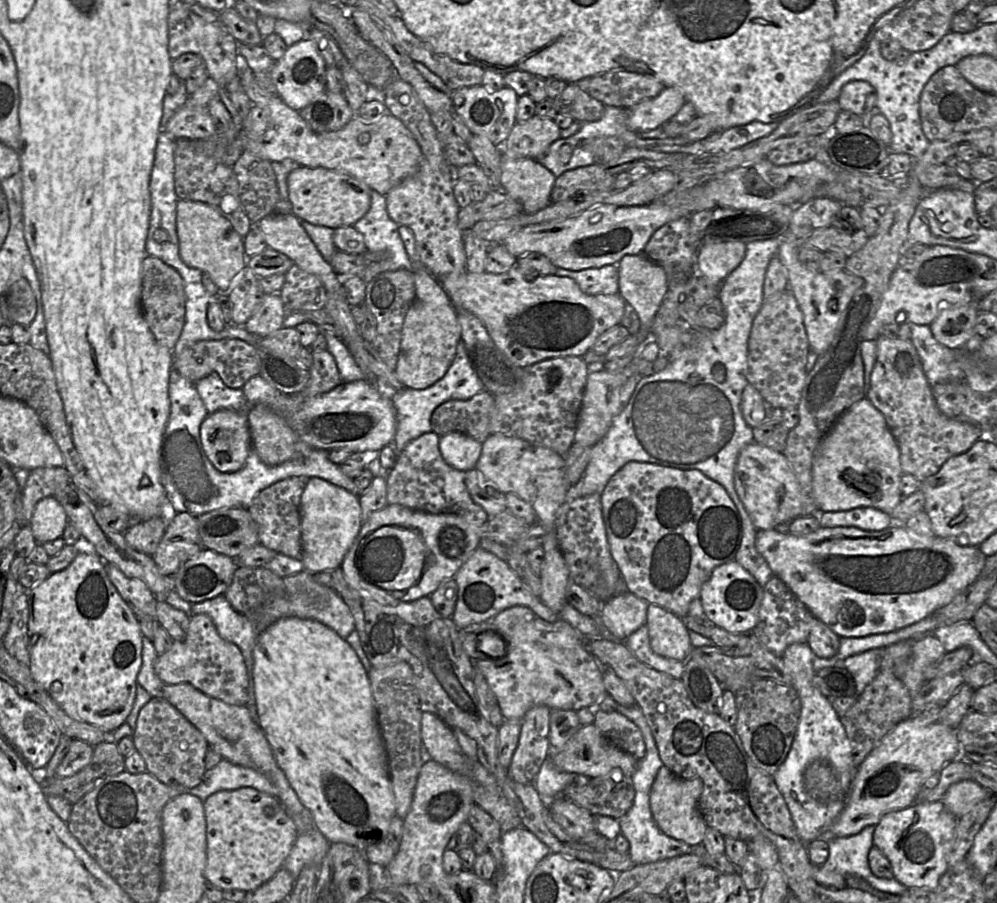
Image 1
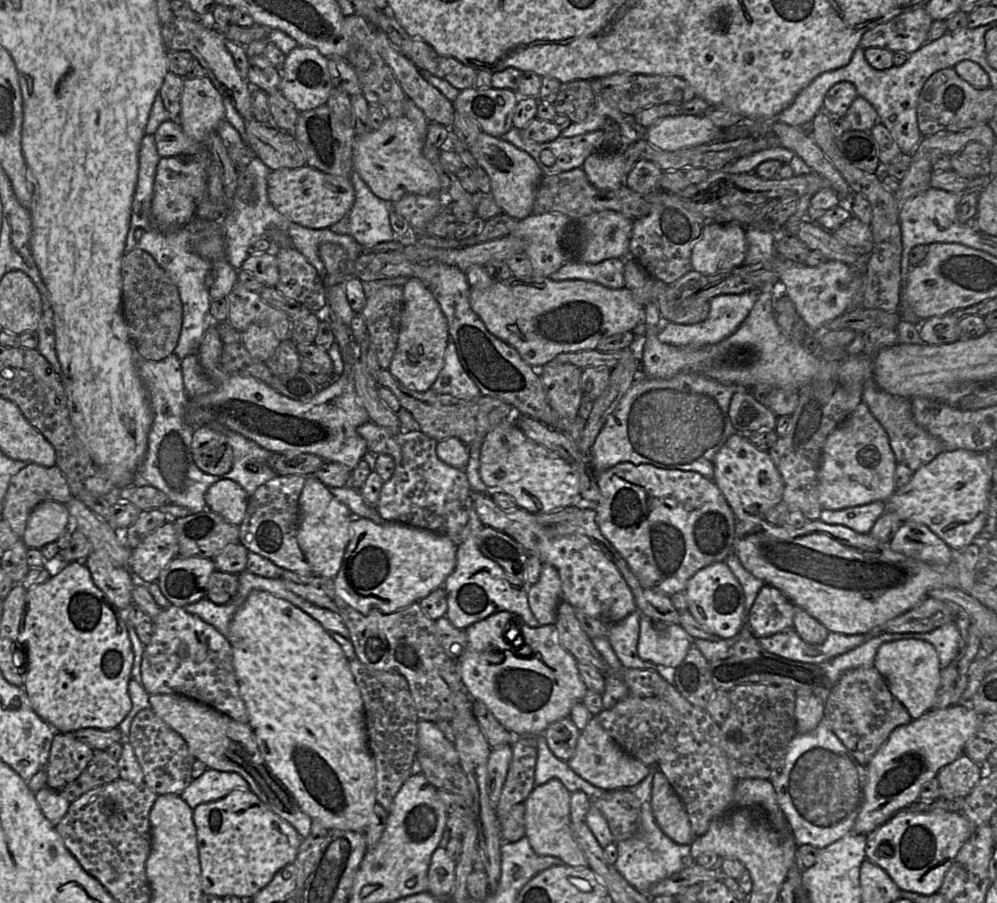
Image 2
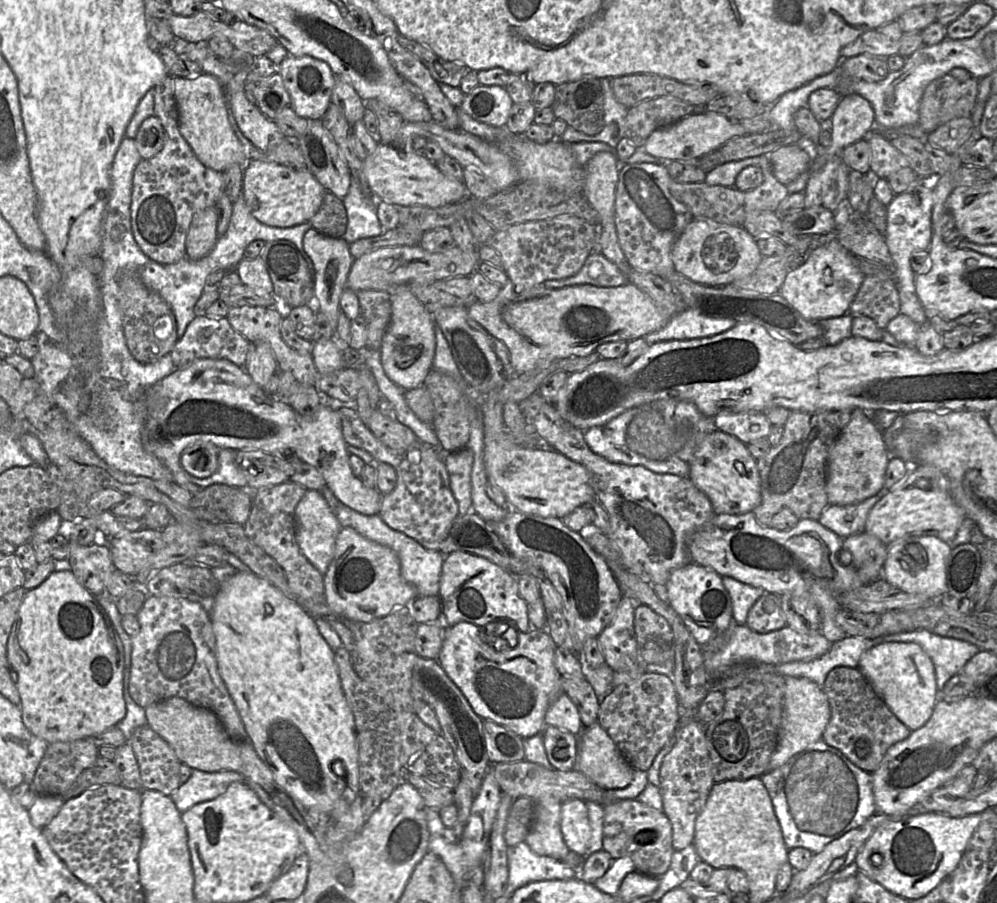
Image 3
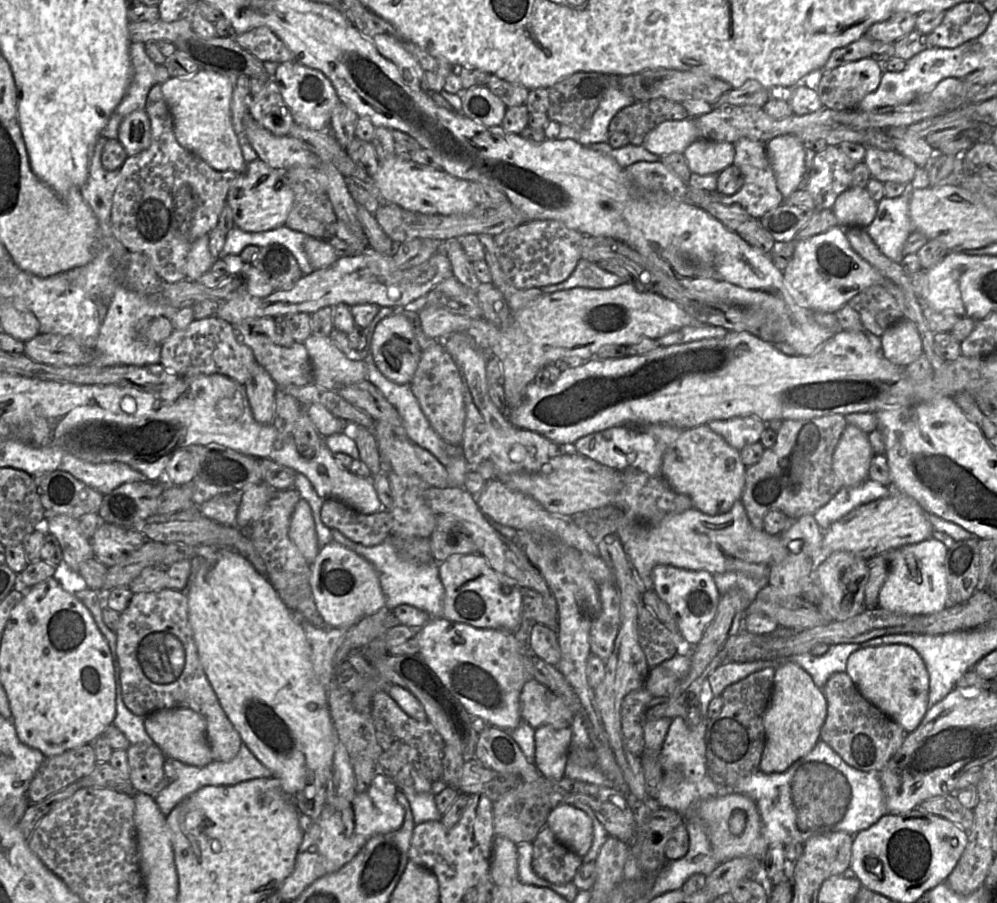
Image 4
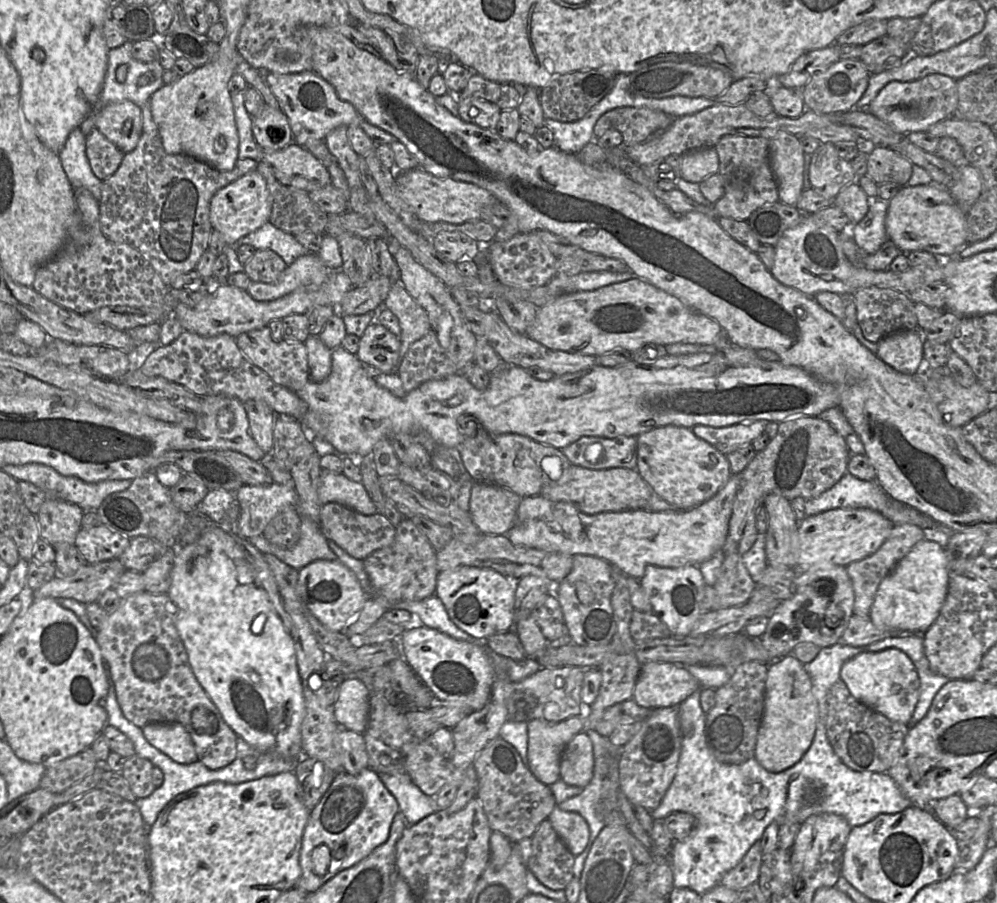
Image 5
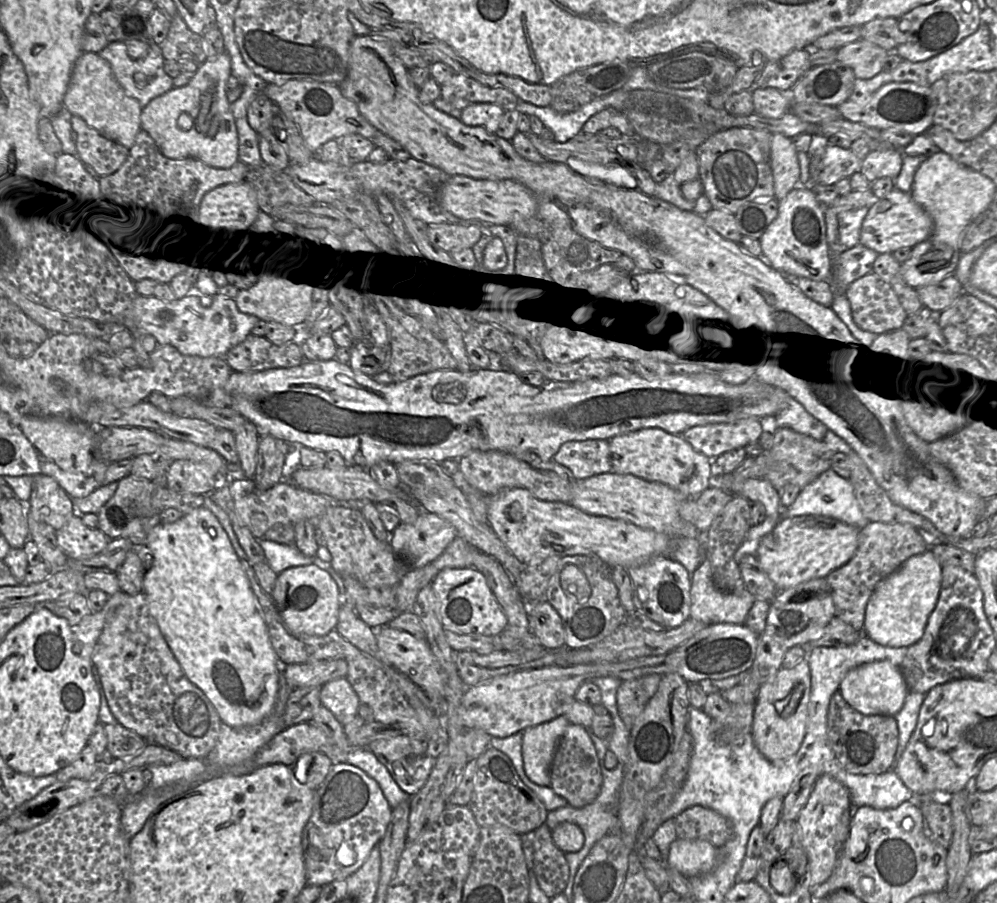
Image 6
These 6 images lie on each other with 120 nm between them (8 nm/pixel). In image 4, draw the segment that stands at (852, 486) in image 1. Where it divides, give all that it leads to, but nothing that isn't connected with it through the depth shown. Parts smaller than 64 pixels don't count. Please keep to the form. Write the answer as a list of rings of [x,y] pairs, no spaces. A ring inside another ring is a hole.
[[[847,423],[832,457],[832,468],[841,486],[856,486],[869,479],[874,455],[868,434]]]

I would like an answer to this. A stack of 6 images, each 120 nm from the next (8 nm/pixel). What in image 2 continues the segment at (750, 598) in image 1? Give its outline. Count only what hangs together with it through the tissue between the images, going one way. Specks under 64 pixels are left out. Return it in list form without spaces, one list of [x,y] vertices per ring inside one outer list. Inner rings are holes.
[[[715,562],[699,570],[685,588],[687,610],[704,629],[720,639],[734,638],[746,625],[743,589],[723,562]]]

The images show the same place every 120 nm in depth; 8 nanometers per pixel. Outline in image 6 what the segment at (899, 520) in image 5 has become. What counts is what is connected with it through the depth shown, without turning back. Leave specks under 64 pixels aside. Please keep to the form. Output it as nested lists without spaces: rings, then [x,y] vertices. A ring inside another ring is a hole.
[[[832,468],[826,470],[814,481],[803,487],[796,500],[788,508],[785,508],[782,517],[803,515],[831,517],[858,529],[871,522],[862,514],[851,481],[837,474]]]

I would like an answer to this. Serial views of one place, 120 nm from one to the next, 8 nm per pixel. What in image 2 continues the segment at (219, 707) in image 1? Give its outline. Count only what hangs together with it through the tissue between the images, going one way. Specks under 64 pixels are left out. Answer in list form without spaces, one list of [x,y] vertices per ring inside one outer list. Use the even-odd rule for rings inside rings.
[[[175,693],[152,694],[149,696],[149,704],[158,717],[183,737],[189,752],[196,760],[203,762],[208,769],[240,774],[248,783],[250,790],[276,815],[291,824],[302,839],[310,834],[312,818],[300,809],[292,793],[270,770],[260,754],[253,730],[248,723],[238,722],[207,704]]]

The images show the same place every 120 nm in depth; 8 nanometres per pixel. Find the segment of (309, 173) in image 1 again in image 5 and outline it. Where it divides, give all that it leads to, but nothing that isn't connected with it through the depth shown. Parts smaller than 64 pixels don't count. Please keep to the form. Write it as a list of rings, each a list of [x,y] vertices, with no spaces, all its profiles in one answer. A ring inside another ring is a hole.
[[[256,169],[218,190],[210,201],[212,229],[223,236],[227,246],[234,246],[240,238],[269,222],[270,214],[270,193],[265,179]]]

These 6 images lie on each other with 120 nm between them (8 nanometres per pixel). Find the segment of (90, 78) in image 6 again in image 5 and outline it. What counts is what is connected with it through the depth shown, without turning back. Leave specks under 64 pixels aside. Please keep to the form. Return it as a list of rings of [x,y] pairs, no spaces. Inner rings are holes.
[[[131,101],[95,111],[95,128],[124,154],[133,151],[142,133],[142,109]]]

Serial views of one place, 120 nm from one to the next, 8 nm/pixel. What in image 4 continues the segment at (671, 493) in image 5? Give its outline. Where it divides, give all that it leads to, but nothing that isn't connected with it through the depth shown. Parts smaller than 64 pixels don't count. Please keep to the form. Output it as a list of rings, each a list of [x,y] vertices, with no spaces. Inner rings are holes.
[[[701,425],[693,428],[683,429],[680,436],[666,449],[662,460],[661,473],[662,477],[677,493],[687,495],[691,499],[694,509],[702,511],[703,513],[708,515],[719,515],[727,513],[731,510],[736,501],[740,501],[745,485],[746,468],[747,467],[743,464],[741,460],[739,450],[731,447],[722,436],[712,431],[707,425]]]

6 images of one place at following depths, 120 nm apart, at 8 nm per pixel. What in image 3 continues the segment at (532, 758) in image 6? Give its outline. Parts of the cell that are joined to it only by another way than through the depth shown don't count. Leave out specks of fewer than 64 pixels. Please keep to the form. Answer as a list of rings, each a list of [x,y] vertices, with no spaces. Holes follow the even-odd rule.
[[[555,726],[543,729],[544,748],[553,768],[568,771],[575,768],[577,757],[576,735]]]

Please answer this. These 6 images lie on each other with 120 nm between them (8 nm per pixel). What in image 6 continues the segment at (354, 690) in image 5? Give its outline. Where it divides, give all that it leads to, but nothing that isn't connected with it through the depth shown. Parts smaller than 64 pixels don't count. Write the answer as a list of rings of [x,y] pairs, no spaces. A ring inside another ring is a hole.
[[[346,678],[326,682],[320,690],[321,703],[345,725],[358,714],[361,705],[358,695]]]

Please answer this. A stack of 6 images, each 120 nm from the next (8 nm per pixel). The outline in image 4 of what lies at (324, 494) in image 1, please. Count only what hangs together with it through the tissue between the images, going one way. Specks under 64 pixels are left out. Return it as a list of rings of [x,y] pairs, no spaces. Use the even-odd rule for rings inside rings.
[[[304,499],[298,501],[294,508],[290,521],[289,538],[305,560],[312,564],[321,548],[318,545],[311,507]]]

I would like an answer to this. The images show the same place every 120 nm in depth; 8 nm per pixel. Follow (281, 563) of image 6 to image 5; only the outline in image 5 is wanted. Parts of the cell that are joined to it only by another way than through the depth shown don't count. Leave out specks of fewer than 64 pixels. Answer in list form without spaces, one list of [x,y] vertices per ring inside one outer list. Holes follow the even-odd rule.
[[[302,517],[300,538],[290,548],[282,548],[273,544],[262,535],[246,539],[263,554],[271,553],[297,570],[316,560],[333,561],[337,559],[328,545],[328,539],[323,535],[319,523],[309,517]]]

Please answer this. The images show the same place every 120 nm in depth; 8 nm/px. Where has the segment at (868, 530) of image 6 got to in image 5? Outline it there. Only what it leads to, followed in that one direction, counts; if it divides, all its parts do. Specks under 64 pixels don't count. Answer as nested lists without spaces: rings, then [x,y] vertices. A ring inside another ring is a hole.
[[[910,523],[895,524],[890,536],[873,554],[846,566],[852,581],[855,600],[854,615],[868,616],[881,581],[893,570],[896,564],[921,540],[925,539],[923,529]]]

